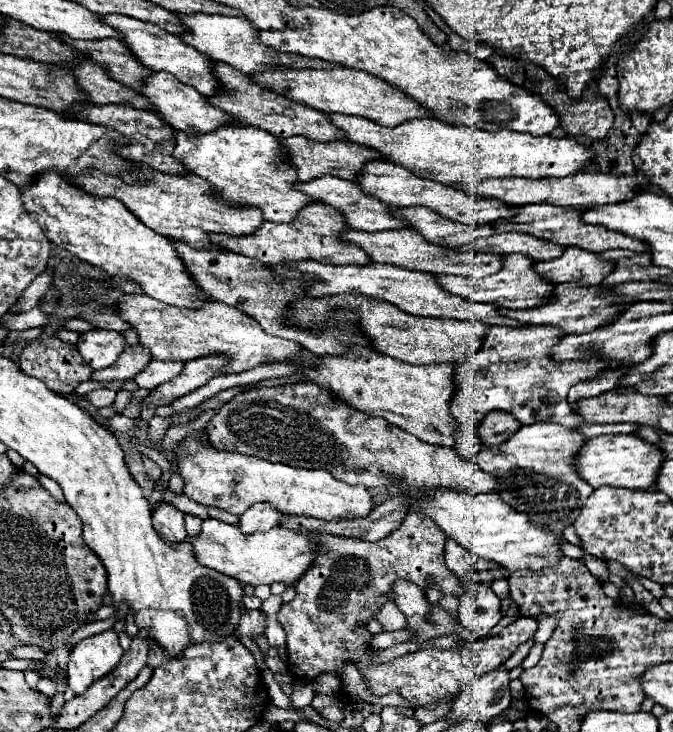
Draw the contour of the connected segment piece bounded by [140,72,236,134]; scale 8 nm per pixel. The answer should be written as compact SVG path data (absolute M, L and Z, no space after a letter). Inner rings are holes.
M152 72L146 78L140 92L156 106L158 116L164 118L174 130L184 130L188 134L206 134L206 132L216 130L216 126L222 126L224 122L236 124L236 120L232 120L230 114L226 114L224 110L208 104L206 96L202 96L196 88L180 82L178 78L174 78L168 72Z

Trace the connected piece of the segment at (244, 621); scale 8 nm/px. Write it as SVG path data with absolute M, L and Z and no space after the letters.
M247 610L245 614L242 614L236 629L238 638L249 637L254 640L256 637L264 634L266 620L266 615L261 610Z

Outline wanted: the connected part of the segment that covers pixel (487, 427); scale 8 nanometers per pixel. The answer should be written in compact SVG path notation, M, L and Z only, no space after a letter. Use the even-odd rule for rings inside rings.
M496 410L486 414L478 430L478 436L484 446L500 446L500 442L506 442L518 428L520 428L520 422L512 418L512 414Z

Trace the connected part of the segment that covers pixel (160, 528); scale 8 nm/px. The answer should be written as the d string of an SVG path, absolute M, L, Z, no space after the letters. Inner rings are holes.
M160 504L152 514L152 526L164 538L168 544L184 542L186 530L184 530L184 514L174 508L172 504Z

